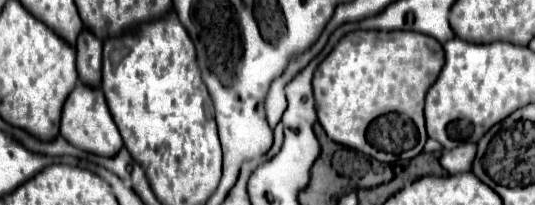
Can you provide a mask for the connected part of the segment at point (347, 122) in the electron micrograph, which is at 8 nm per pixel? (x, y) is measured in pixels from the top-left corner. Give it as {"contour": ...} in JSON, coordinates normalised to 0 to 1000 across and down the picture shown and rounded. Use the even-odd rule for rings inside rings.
{"contour":[[[669,146],[647,166],[587,351],[591,546],[613,673],[680,741],[710,790],[740,800],[781,761],[796,702],[793,478],[830,322],[830,234],[807,176],[785,156],[707,156]]]}

